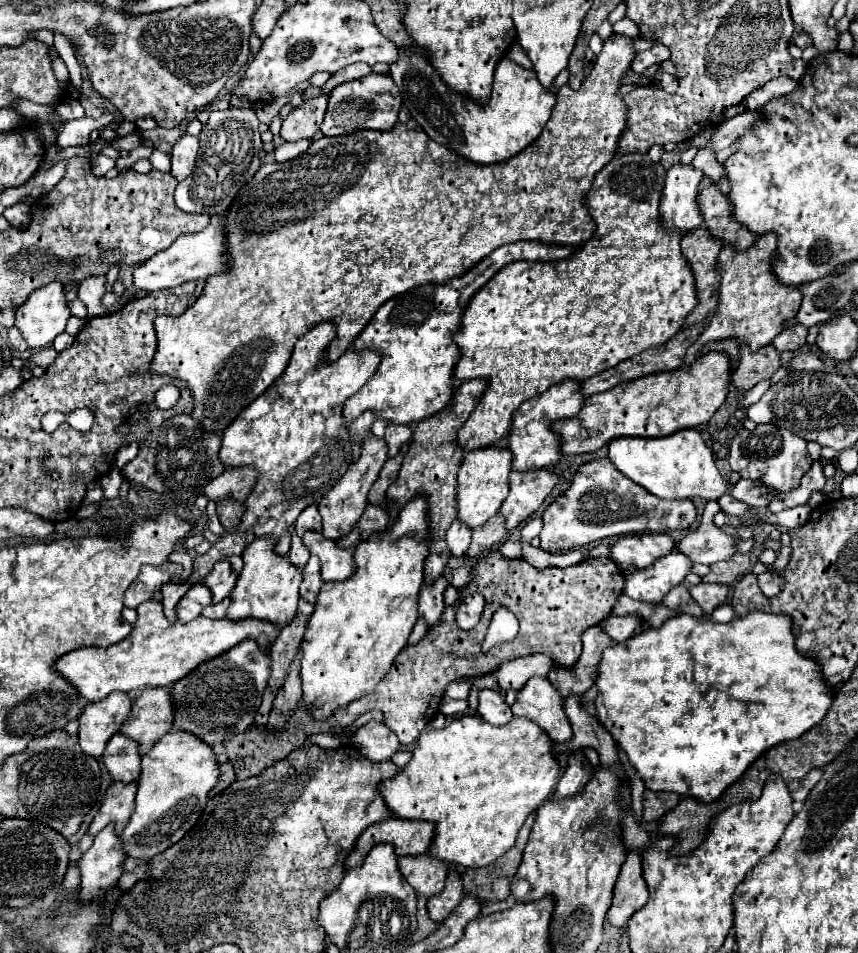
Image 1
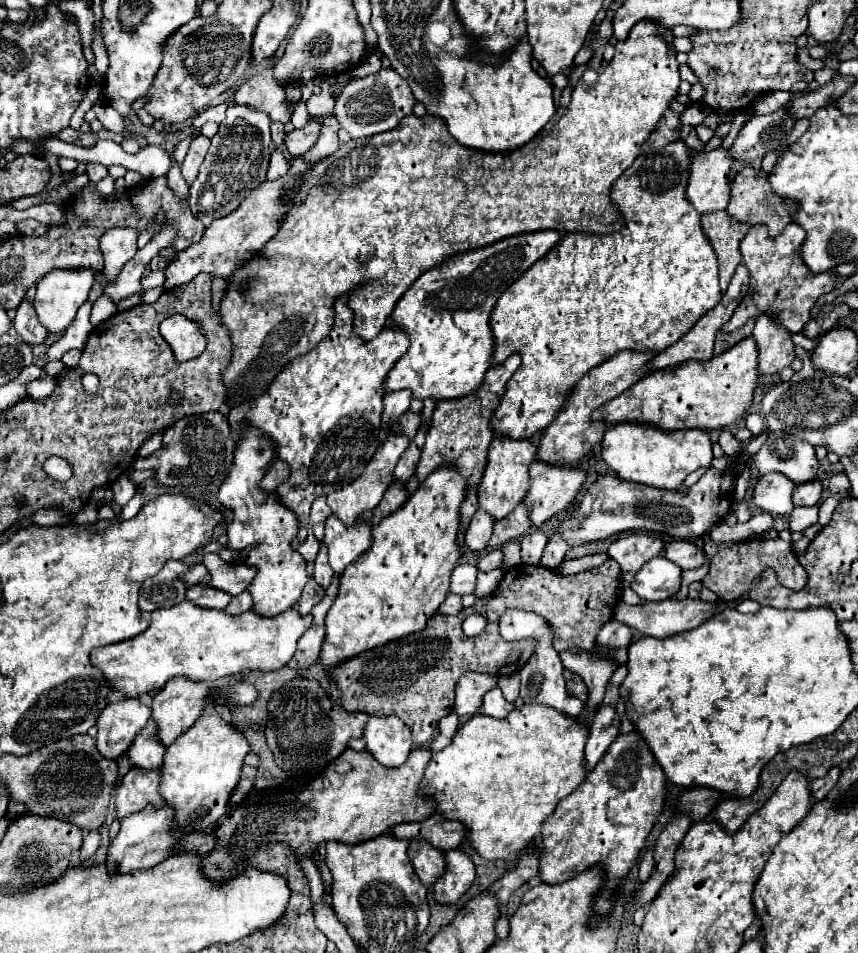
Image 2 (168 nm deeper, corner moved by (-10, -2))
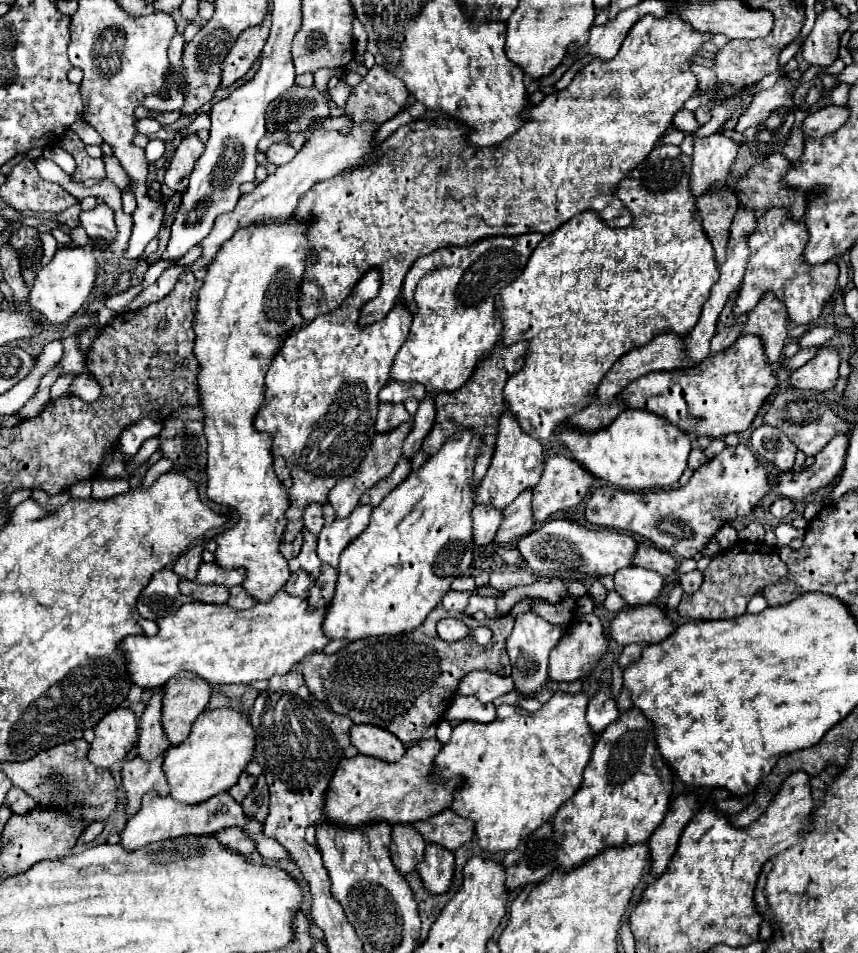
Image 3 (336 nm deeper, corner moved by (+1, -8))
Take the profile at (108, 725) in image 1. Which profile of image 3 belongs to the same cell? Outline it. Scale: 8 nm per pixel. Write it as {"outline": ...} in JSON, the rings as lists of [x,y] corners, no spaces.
{"outline":[[[116,708],[104,716],[94,728],[94,742],[88,760],[94,766],[110,768],[126,758],[138,740],[138,722],[130,708]]]}

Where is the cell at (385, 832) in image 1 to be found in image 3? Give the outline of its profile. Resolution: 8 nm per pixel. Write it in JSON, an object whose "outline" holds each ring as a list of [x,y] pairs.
{"outline":[[[444,810],[428,820],[414,822],[414,828],[424,836],[426,842],[440,844],[452,852],[474,836],[472,820],[464,820],[452,810]]]}

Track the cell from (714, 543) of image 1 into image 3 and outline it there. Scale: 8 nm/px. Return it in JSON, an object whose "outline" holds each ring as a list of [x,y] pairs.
{"outline":[[[640,542],[638,544],[632,566],[640,566],[640,568],[646,568],[646,570],[654,570],[654,572],[658,572],[664,578],[670,576],[670,574],[674,574],[678,570],[678,564],[672,558],[672,554],[668,554],[664,550],[658,550],[650,542]]]}

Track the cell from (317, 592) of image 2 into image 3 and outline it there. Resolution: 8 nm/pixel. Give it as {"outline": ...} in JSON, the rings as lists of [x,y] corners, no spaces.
{"outline":[[[296,570],[296,572],[292,572],[292,576],[288,578],[288,584],[284,586],[284,590],[288,590],[288,594],[300,596],[300,598],[308,598],[312,584],[314,584],[314,578],[308,576],[308,572]]]}

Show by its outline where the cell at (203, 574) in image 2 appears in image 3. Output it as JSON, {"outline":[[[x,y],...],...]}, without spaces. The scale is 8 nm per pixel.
{"outline":[[[202,540],[200,544],[192,546],[184,556],[180,556],[174,564],[174,572],[180,576],[180,578],[188,578],[188,580],[194,580],[196,578],[196,572],[198,572],[198,566],[202,562],[202,552],[206,548],[206,540]]]}

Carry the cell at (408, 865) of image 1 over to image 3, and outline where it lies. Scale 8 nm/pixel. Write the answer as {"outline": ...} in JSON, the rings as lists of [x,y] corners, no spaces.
{"outline":[[[412,824],[392,826],[392,842],[390,842],[392,862],[402,874],[412,872],[418,866],[418,862],[422,862],[424,848],[426,848],[426,842],[420,836],[420,832],[414,830]]]}

